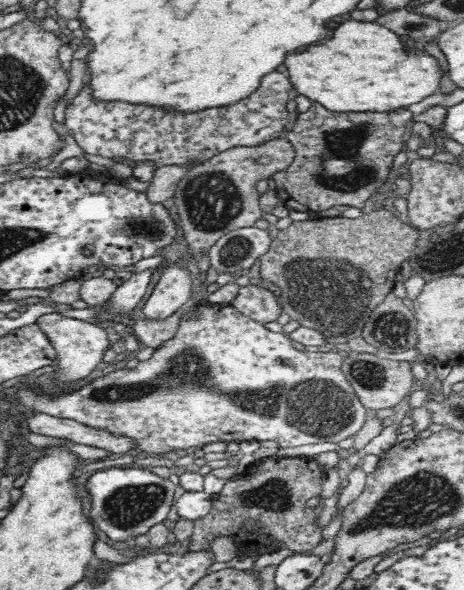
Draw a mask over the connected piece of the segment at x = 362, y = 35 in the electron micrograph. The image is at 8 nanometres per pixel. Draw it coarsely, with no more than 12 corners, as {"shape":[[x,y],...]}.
{"shape":[[347,17],[286,73],[325,109],[393,111],[435,93],[431,55],[405,55]]}

